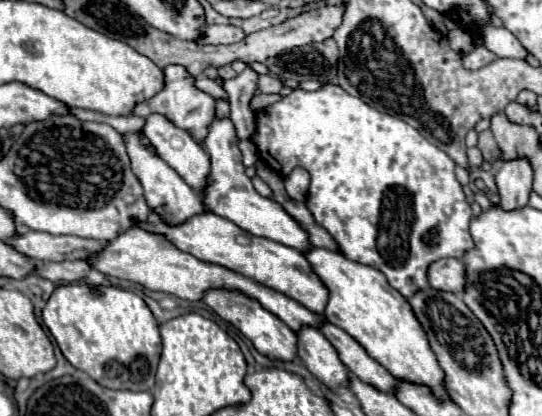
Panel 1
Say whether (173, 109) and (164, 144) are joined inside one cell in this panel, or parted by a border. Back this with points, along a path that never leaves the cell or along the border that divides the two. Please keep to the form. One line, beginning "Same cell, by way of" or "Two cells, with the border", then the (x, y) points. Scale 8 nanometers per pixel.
Two cells, with the border (145, 118), (149, 114), (164, 114), (171, 122), (175, 123), (175, 126), (188, 130), (192, 137), (195, 137), (195, 140), (201, 144)

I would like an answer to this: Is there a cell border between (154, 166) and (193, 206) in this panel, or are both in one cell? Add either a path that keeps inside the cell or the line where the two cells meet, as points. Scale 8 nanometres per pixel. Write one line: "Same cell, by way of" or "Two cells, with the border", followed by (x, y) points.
Same cell, by way of (177, 185)

